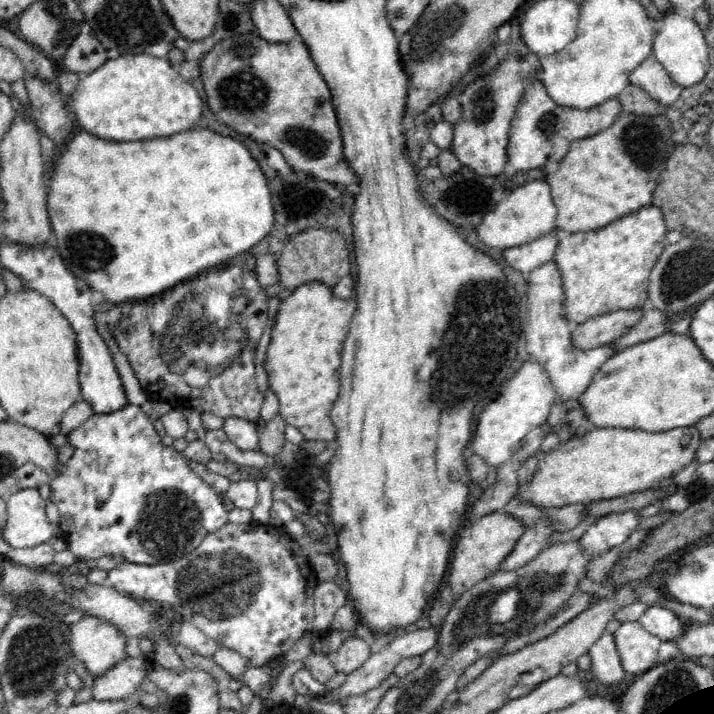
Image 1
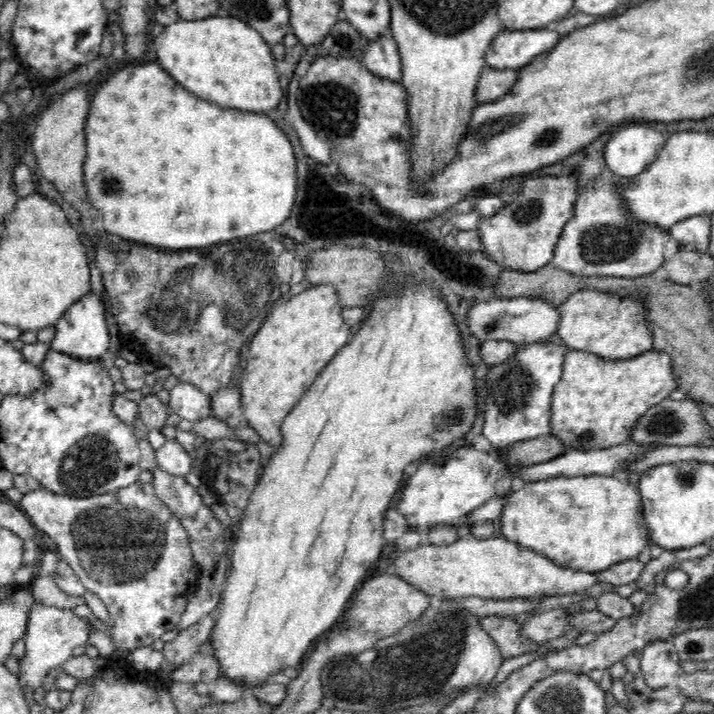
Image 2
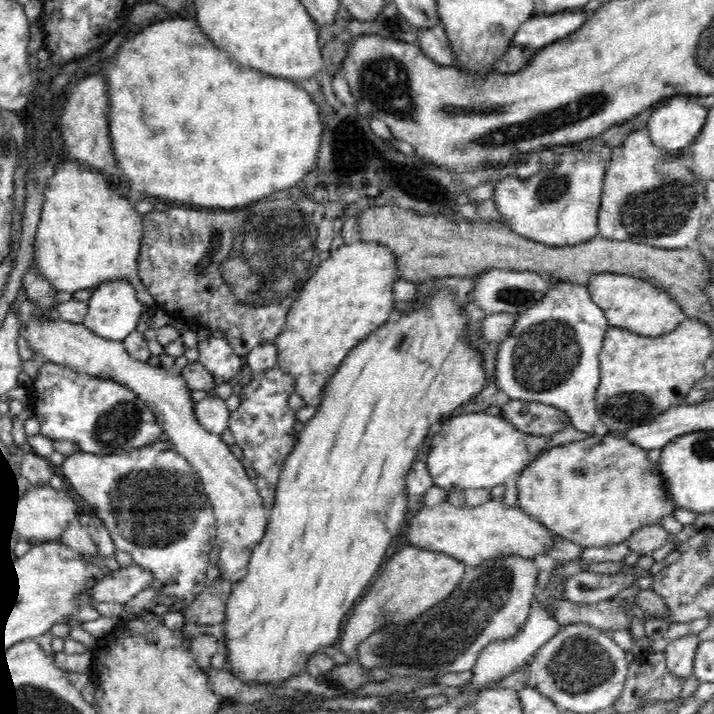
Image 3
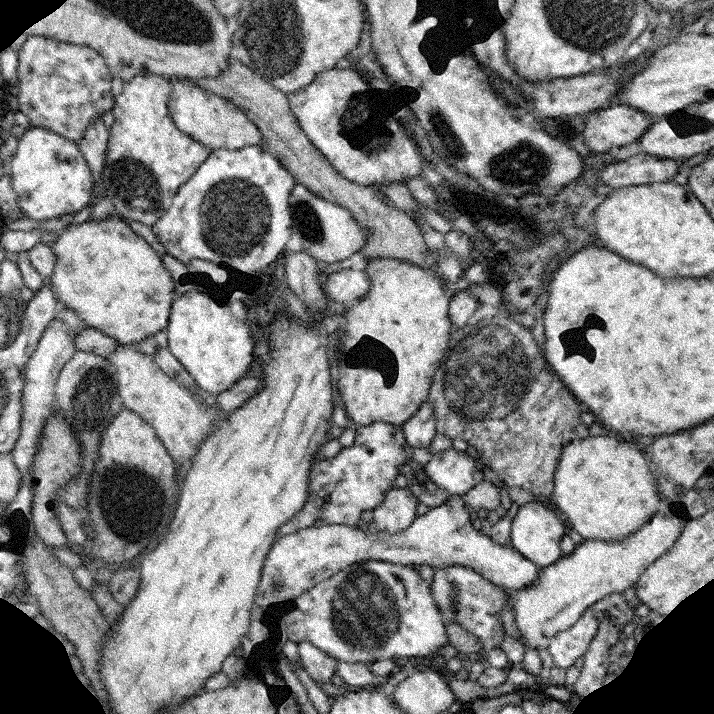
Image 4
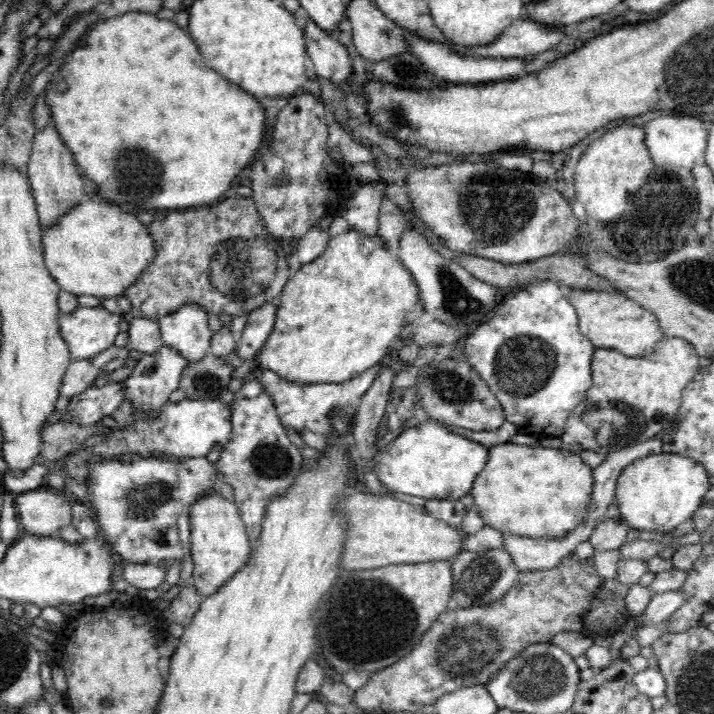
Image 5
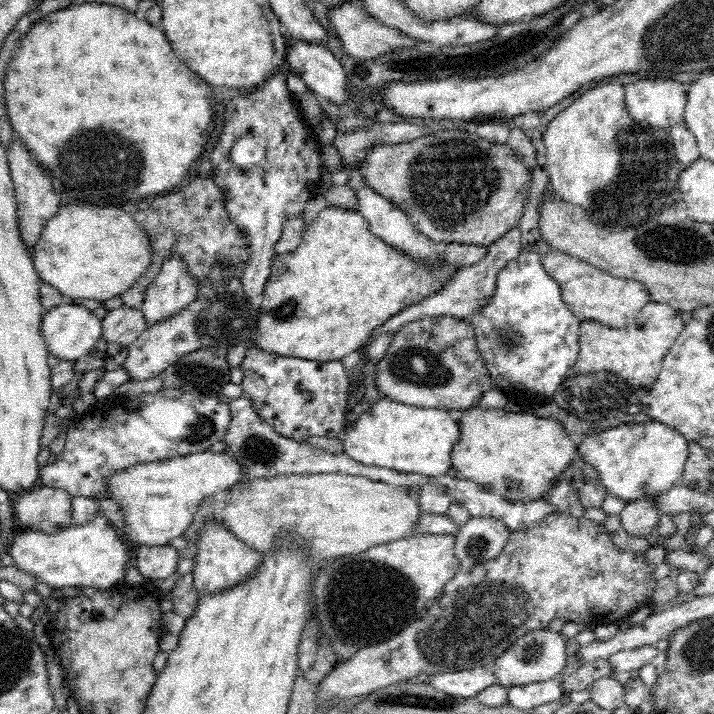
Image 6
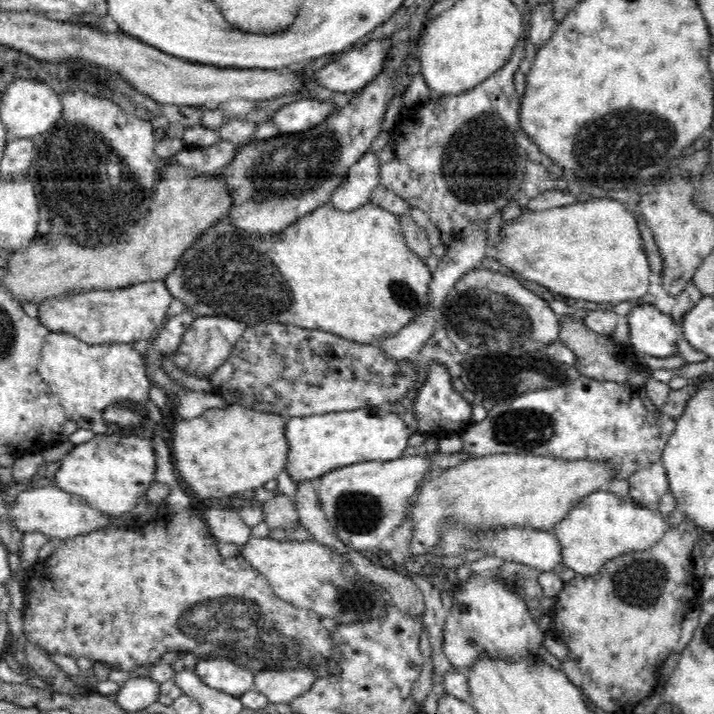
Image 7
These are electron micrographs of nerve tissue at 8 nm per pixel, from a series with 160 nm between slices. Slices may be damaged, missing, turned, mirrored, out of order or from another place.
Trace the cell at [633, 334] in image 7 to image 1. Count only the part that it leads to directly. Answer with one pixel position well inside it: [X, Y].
[44, 269]

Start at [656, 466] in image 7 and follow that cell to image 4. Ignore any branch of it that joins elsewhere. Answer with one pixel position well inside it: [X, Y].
[423, 695]

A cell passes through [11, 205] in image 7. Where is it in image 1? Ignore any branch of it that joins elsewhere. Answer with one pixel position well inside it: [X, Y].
[679, 44]

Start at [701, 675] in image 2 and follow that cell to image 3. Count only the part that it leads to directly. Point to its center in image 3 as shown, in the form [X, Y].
[713, 661]

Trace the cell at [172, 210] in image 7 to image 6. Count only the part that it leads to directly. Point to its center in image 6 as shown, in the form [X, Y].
[689, 265]

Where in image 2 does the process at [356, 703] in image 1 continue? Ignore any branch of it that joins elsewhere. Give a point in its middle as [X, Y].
[251, 708]

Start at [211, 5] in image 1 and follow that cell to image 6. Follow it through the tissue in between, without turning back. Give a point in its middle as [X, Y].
[364, 38]

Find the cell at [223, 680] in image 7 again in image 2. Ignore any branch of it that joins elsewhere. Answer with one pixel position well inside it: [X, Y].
[563, 710]

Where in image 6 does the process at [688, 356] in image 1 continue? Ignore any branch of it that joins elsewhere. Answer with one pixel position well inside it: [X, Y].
[519, 456]

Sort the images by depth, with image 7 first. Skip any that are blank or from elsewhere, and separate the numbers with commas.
7, 6, 5, 4, 3, 2, 1

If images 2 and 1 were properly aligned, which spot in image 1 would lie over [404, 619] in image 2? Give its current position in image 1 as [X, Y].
[516, 543]

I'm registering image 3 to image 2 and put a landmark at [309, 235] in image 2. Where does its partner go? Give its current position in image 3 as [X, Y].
[343, 204]

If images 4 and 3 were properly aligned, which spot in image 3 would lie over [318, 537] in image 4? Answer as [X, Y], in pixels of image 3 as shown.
[248, 488]

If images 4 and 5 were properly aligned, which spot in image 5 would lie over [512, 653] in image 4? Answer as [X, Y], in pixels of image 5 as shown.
[8, 422]

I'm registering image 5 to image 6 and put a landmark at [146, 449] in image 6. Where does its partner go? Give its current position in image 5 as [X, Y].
[159, 453]

